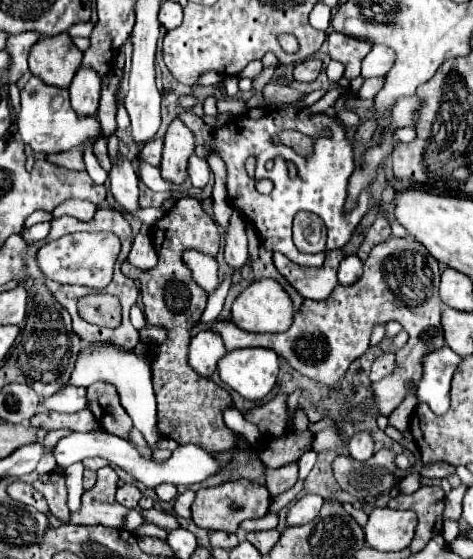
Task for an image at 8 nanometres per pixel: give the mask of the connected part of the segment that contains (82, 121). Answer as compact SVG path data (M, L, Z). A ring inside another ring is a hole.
M31 76L27 86L21 90L21 112L19 112L19 134L25 144L33 148L33 152L43 152L43 154L53 154L53 152L67 152L71 148L81 148L83 150L83 160L87 166L87 174L95 180L95 184L105 184L107 172L99 166L93 154L93 142L101 136L101 124L97 116L77 116L75 110L69 104L69 92L61 88L51 88L43 80ZM53 96L63 96L63 108L57 112L51 112L51 98ZM91 142L91 144L87 144Z

